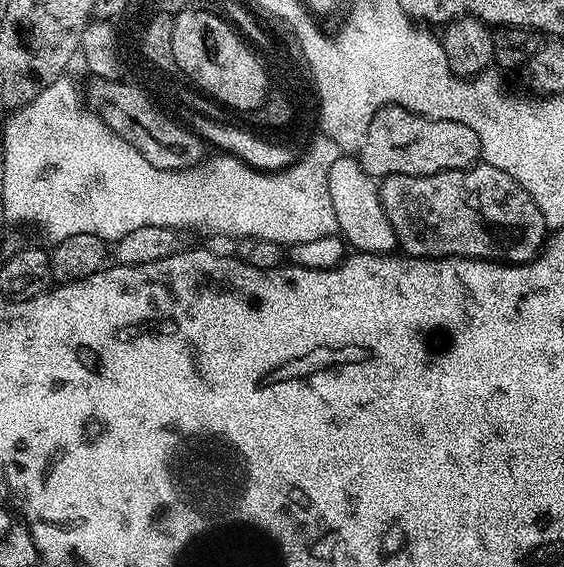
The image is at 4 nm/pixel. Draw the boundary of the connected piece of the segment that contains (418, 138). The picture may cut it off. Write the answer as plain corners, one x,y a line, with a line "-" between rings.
413,112
410,120
402,120
402,124
410,124
410,140
370,140
370,148
362,148
360,151
362,169
370,176
427,176
448,170
473,168
479,163
482,154
480,138
476,138
474,131
464,126
464,122
433,120

